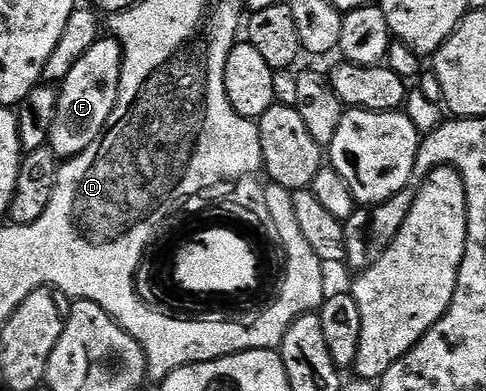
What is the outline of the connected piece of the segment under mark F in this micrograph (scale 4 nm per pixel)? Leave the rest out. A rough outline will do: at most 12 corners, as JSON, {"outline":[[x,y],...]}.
{"outline":[[100,38],[58,88],[48,144],[59,158],[100,139],[123,54]]}

